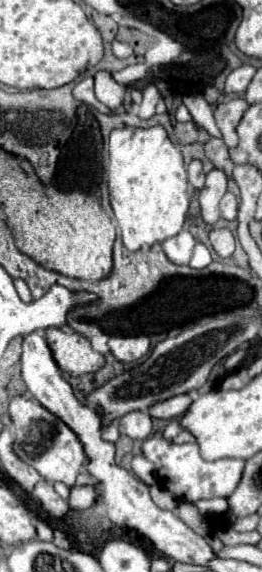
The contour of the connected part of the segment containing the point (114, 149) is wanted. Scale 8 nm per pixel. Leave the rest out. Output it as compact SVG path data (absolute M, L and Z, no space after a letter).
M121 112L121 113L127 113L127 115L129 115L129 117L135 117L135 119L137 119L137 123L135 123L135 121L129 121L129 123L127 123L127 126L129 126L129 127L127 127L127 126L125 126L125 127L121 127L121 129L119 129L119 128L116 128L116 129L113 129L113 131L111 131L111 141L109 141L109 197L111 197L111 207L113 207L113 211L115 211L115 217L117 217L117 221L119 221L119 227L121 227L121 233L123 233L123 245L125 245L125 247L127 247L127 249L129 249L129 247L137 247L137 251L139 251L139 249L141 249L141 247L145 247L145 245L153 245L153 243L161 243L161 241L165 241L165 239L169 239L169 237L173 237L173 235L177 235L177 233L179 233L179 231L181 231L181 229L183 229L183 223L185 223L185 217L187 217L187 209L189 209L189 181L187 181L187 169L185 169L185 163L183 163L183 157L181 157L181 149L179 149L179 147L177 147L177 145L173 145L173 143L171 143L171 139L169 139L169 135L167 135L167 131L165 131L165 129L163 129L163 127L161 127L161 125L155 125L155 127L141 127L141 121L144 121L144 120L141 120L141 119L140 119L140 118L139 118L139 117L137 117L137 116L134 116L134 115L133 115L133 114L131 114L131 113L128 113L128 112Z

